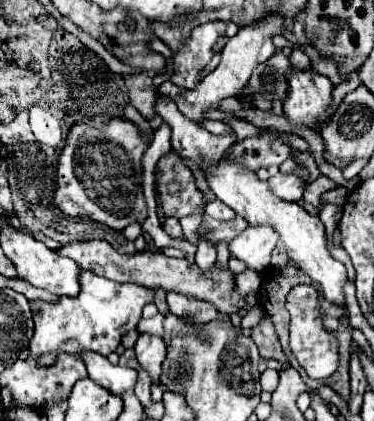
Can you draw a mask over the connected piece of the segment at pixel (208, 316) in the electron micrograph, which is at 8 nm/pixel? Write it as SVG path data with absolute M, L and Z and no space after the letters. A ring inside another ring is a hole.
M168 293L168 307L170 307L170 313L190 323L210 323L218 317L218 311L214 305L184 297L178 293Z

